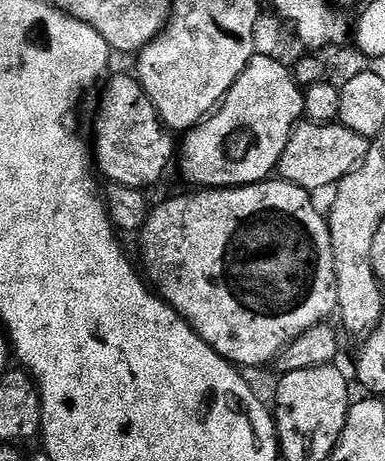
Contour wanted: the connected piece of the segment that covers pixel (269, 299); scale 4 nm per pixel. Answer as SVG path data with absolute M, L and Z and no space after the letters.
M281 178L262 180L259 184L245 184L242 188L207 188L205 190L190 190L187 196L174 196L163 204L155 203L150 209L148 222L142 227L142 260L146 263L145 275L149 283L156 286L156 291L167 304L190 321L192 330L212 350L216 350L225 360L235 366L258 368L261 364L273 365L278 355L288 347L293 340L300 338L304 330L329 321L335 315L338 307L336 298L336 282L334 281L334 259L332 258L332 238L327 217L318 213L314 205L315 197L306 189L289 184Z

